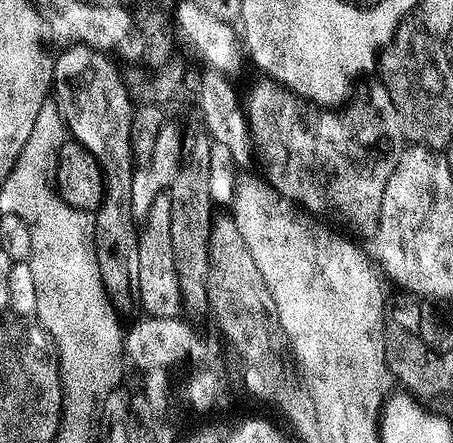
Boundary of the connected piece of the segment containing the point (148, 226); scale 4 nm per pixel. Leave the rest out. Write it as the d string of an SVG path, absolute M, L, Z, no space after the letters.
M168 195L154 198L154 204L142 217L142 223L138 228L137 235L138 248L138 304L141 309L145 308L149 317L157 320L167 320L175 317L180 308L182 293L180 284L176 278L176 267L174 266L172 251L170 250L170 198Z

